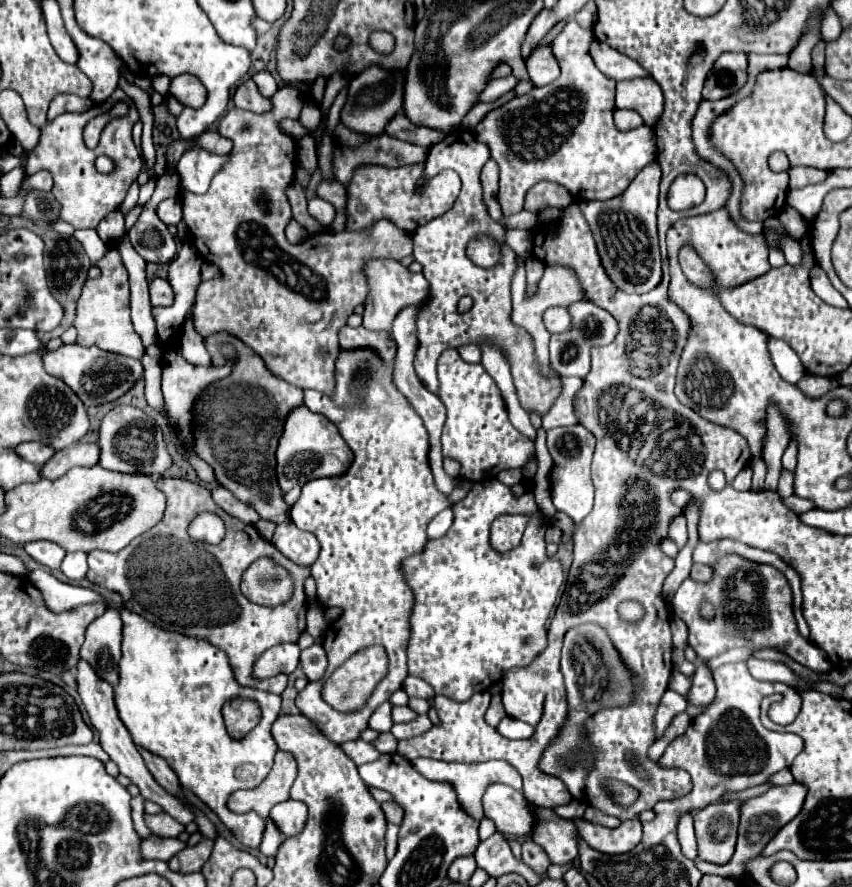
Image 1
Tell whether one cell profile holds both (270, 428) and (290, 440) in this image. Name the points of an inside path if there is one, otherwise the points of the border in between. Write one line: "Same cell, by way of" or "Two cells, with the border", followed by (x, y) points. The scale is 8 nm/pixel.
Two cells, with the border (282, 494), (281, 488), (277, 483), (275, 453), (287, 415), (295, 407), (303, 404)

